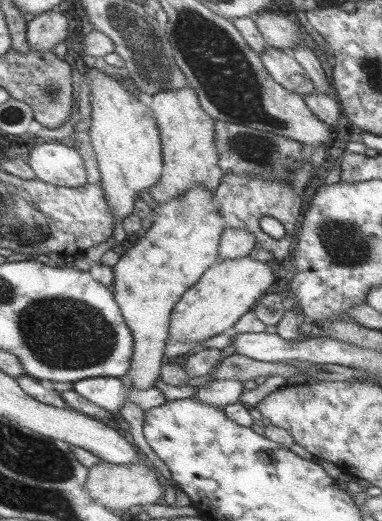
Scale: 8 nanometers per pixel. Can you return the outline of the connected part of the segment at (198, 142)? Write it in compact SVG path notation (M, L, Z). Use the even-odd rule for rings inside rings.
M187 85L176 91L160 91L146 102L154 114L160 131L162 163L164 167L158 184L150 187L149 195L156 203L166 203L184 195L194 183L202 183L210 191L216 191L224 172L218 165L218 151L214 146L214 122L198 101L198 95Z

